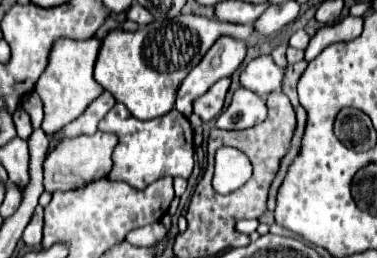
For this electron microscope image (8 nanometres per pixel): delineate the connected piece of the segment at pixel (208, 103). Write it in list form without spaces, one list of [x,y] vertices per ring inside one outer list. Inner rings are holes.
[[[230,77],[216,81],[202,97],[198,97],[194,101],[194,113],[202,121],[212,121],[220,113],[220,109],[224,107],[224,99],[226,99],[228,89],[230,89]]]

